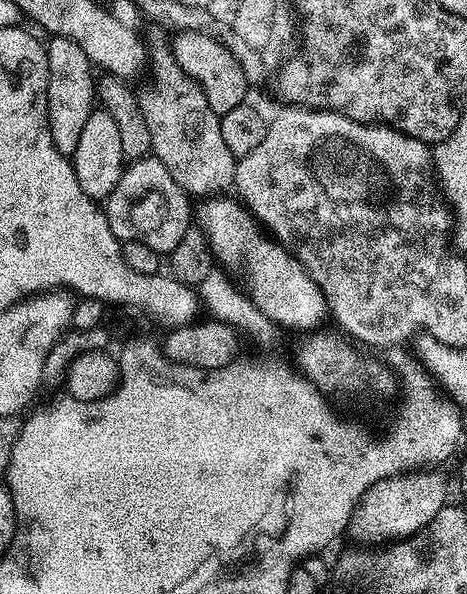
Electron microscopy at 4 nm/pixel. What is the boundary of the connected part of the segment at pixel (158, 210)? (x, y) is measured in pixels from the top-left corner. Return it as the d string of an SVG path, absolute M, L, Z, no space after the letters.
M147 155L131 160L123 168L120 183L116 183L110 196L105 198L104 212L108 227L112 227L112 235L116 235L119 241L144 243L152 247L152 251L168 255L174 250L176 243L180 243L184 231L192 228L192 205L190 209L190 204L192 204L191 198L176 183L176 179L168 175L168 167L164 167L164 163L160 163L158 157Z

